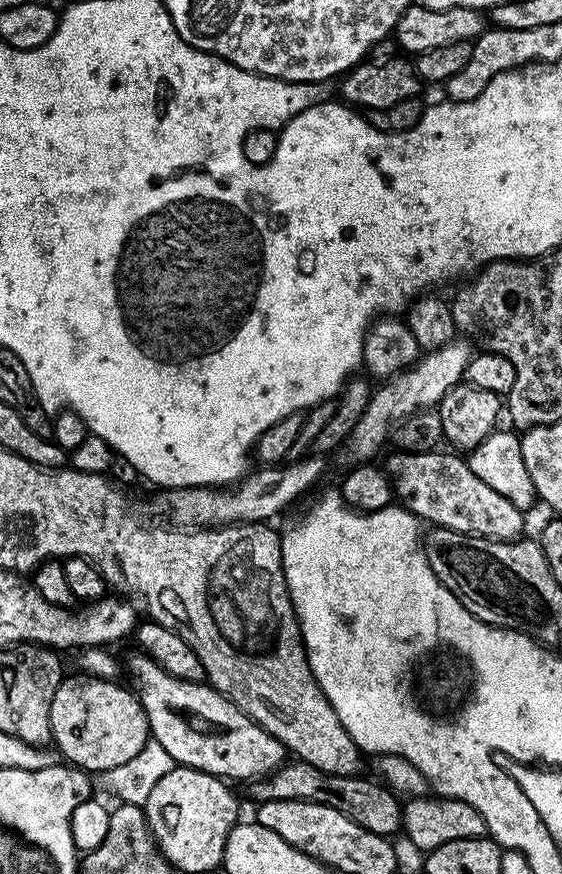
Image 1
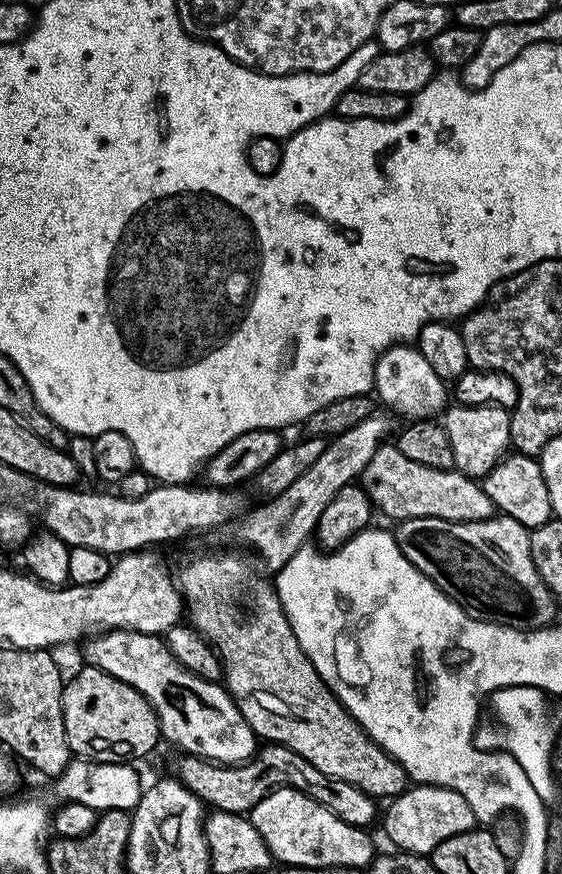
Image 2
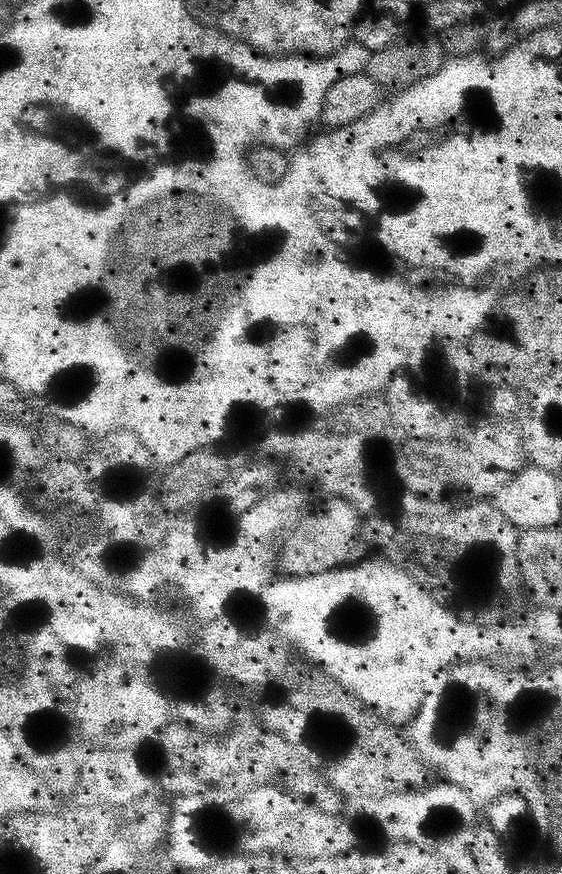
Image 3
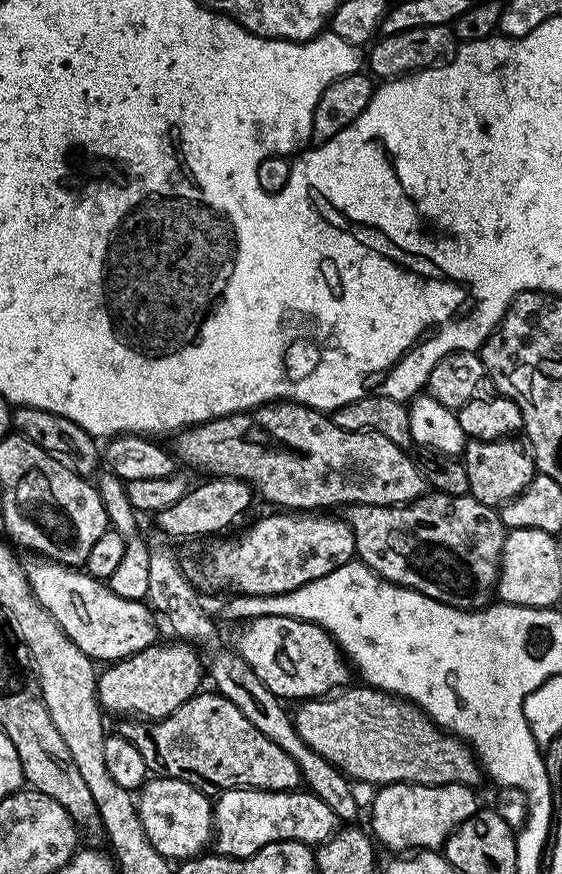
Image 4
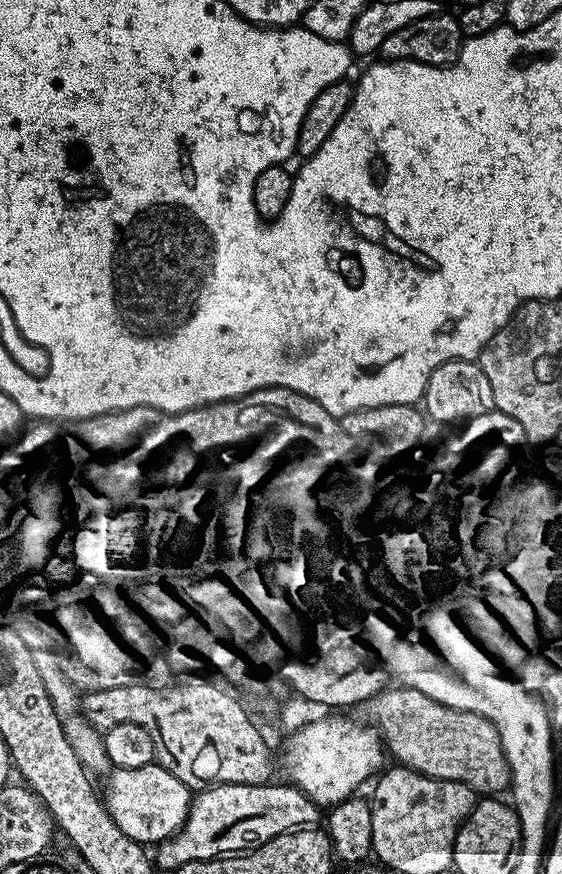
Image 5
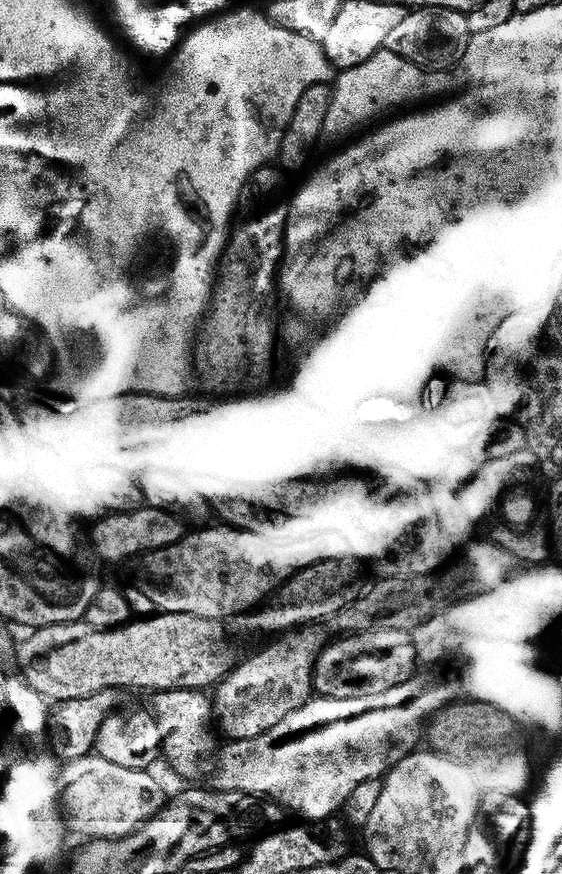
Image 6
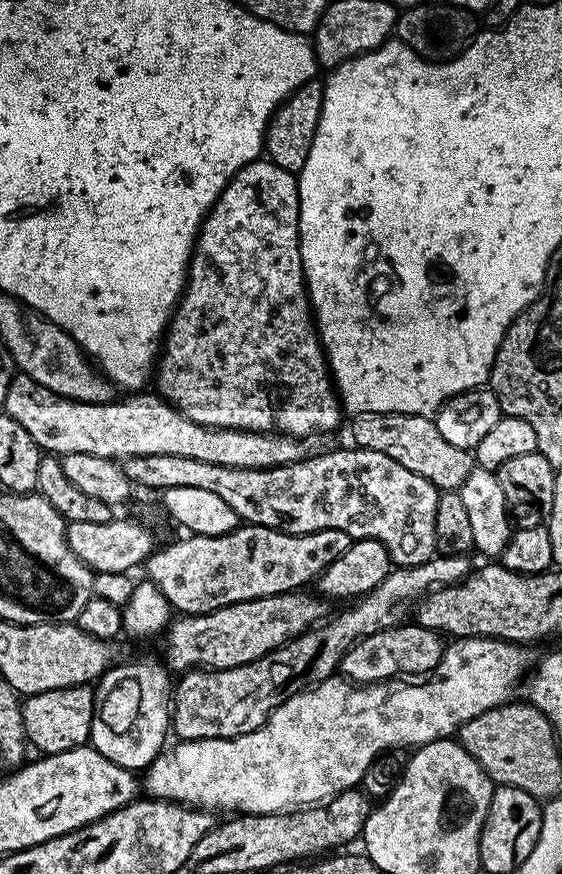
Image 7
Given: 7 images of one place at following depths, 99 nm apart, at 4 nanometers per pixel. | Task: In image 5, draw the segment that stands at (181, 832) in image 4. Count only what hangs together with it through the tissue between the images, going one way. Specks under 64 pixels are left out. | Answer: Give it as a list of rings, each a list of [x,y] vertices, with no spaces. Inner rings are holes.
[[[155,762],[137,768],[116,768],[106,782],[106,807],[118,830],[145,846],[159,846],[175,836],[192,809],[194,796],[190,789]]]

